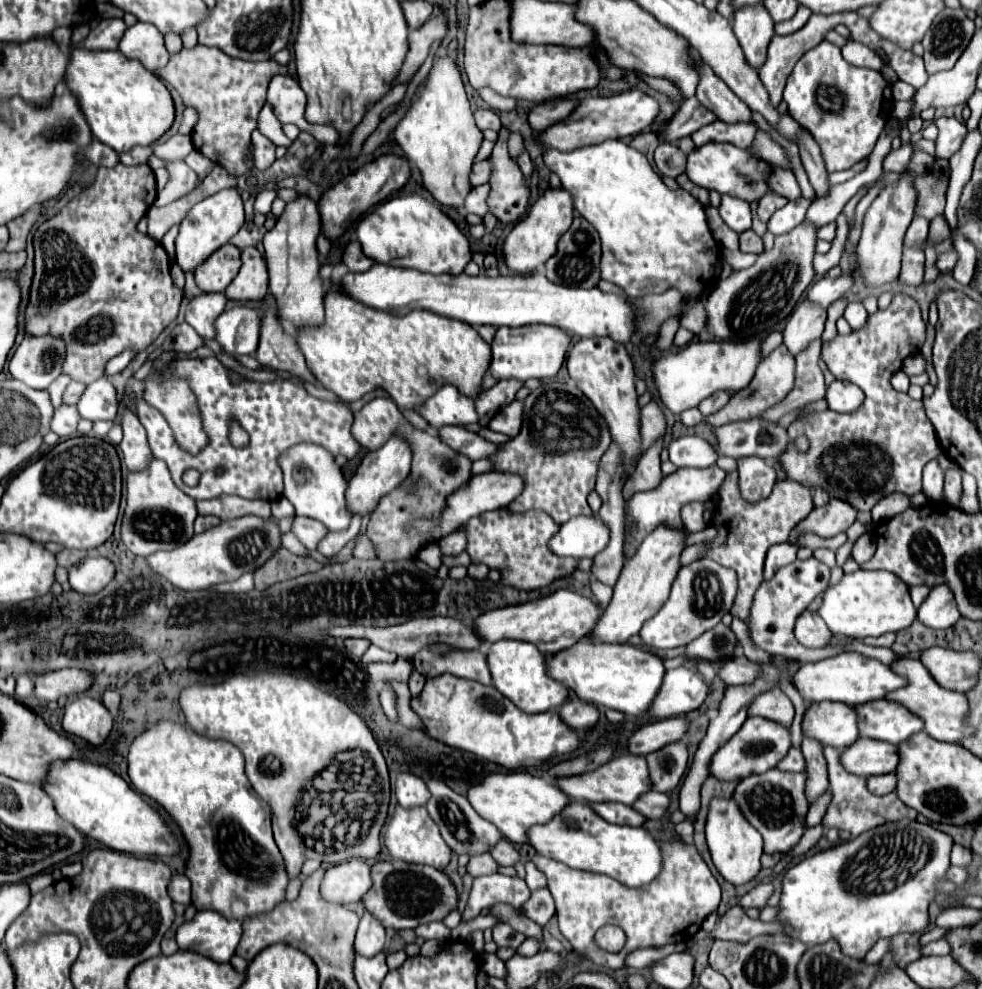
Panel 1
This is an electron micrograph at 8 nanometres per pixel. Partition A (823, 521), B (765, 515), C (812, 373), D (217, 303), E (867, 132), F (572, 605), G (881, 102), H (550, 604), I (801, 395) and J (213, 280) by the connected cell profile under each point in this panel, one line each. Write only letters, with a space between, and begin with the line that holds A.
A
B
C I
D
E G
F H
J

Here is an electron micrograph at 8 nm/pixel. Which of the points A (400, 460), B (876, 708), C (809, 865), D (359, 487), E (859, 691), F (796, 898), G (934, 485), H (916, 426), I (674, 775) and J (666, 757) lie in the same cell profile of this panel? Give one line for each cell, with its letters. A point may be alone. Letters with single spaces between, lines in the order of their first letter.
A D
B
C F
E
G
H
I J

